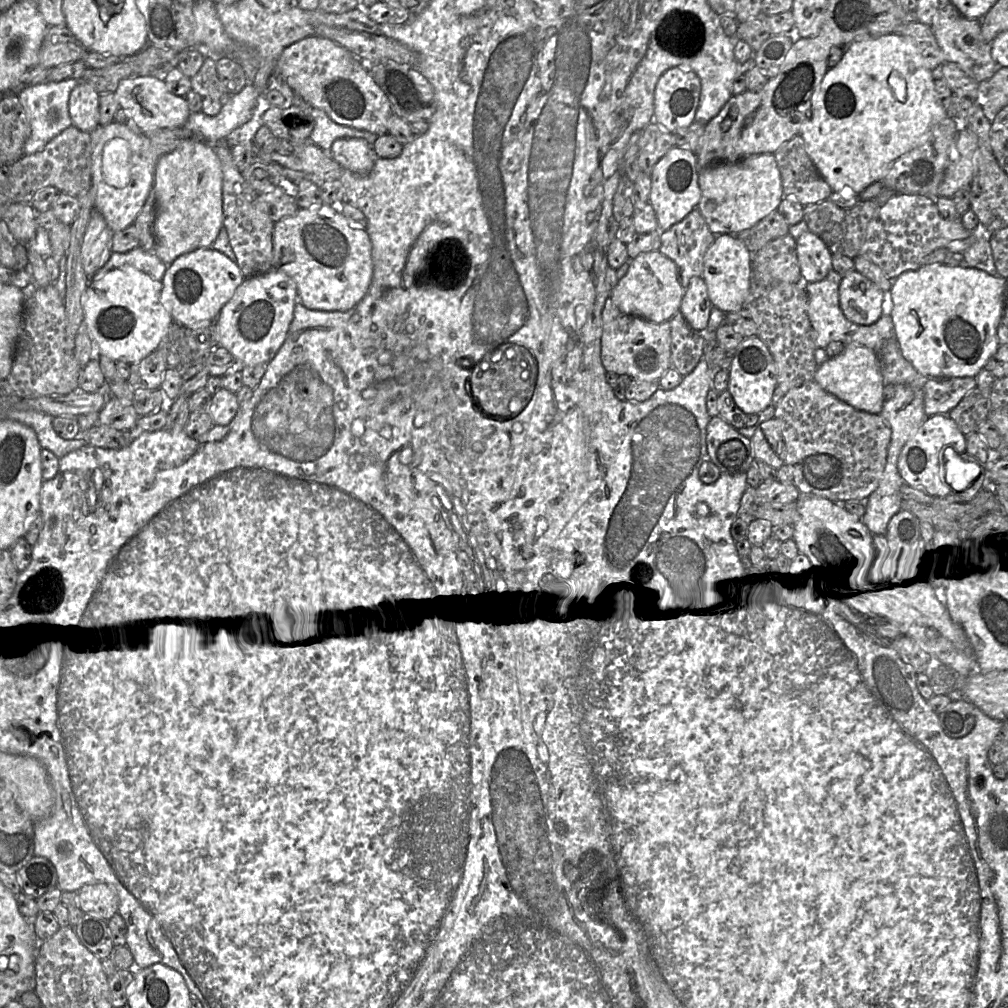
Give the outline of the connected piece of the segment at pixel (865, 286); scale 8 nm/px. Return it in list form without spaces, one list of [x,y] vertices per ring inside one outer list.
[[[855,269],[842,277],[840,308],[845,317],[859,325],[871,325],[883,315],[884,291]]]

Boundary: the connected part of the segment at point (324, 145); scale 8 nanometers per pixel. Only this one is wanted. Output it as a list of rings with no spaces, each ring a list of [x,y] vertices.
[[[294,97],[293,104],[299,106],[304,112],[309,113],[313,117],[315,125],[310,135],[310,142],[321,148],[327,154],[330,153],[332,144],[338,139],[359,138],[373,146],[379,137],[367,131],[337,124],[325,112],[308,105],[303,100]]]

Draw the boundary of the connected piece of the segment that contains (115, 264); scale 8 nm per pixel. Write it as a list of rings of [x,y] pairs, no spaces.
[[[137,246],[124,253],[112,252],[109,260],[91,279],[98,280],[108,271],[122,267],[123,265],[131,265],[158,281],[162,280],[168,267],[154,251],[146,251]]]

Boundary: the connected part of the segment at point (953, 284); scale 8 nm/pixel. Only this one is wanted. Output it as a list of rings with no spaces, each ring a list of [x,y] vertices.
[[[941,262],[903,272],[892,283],[891,318],[894,337],[903,356],[929,378],[976,377],[1000,345],[997,327],[1003,319],[1007,280],[970,267],[950,267]]]

